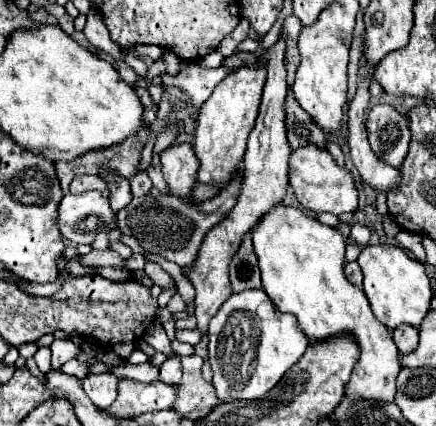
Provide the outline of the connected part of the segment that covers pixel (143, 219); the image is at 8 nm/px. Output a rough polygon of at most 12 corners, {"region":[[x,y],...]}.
{"region":[[236,174],[220,196],[190,204],[146,194],[118,212],[146,252],[190,266],[206,232],[234,208]]}

